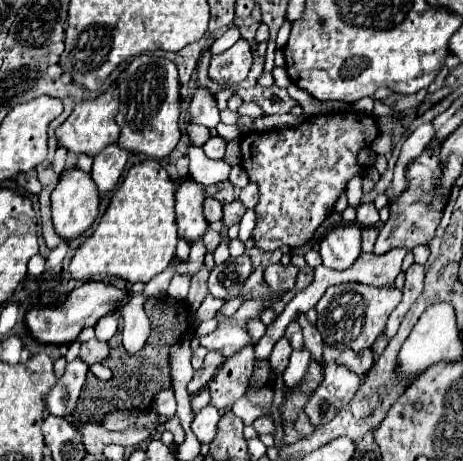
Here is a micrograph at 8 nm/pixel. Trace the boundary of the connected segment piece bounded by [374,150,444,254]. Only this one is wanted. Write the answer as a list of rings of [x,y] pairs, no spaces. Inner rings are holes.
[[[426,150],[420,158],[416,158],[406,172],[406,180],[408,180],[408,188],[404,192],[404,196],[400,196],[400,200],[396,204],[390,206],[390,220],[380,228],[378,240],[374,244],[374,254],[384,254],[392,248],[408,248],[412,250],[418,244],[428,244],[438,228],[438,222],[442,218],[442,200],[436,198],[434,194],[434,186],[440,178],[440,160],[436,150]]]

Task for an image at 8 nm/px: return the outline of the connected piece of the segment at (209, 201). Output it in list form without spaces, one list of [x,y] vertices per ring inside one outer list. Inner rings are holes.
[[[206,198],[204,200],[204,218],[208,220],[208,222],[216,222],[216,220],[222,220],[222,204],[218,202],[218,200],[214,200],[214,198]]]

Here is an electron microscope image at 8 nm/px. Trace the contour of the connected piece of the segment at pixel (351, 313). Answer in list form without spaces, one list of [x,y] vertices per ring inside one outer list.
[[[348,282],[332,286],[324,292],[320,302],[316,304],[318,322],[316,328],[320,330],[324,344],[336,348],[336,350],[366,350],[374,344],[374,340],[384,332],[384,324],[392,310],[398,306],[402,292],[398,288],[368,288],[366,284]]]

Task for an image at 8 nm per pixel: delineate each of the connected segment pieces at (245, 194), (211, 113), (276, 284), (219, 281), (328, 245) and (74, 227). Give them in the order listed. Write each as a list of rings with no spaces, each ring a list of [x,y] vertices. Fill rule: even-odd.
[[[248,184],[246,188],[242,188],[240,198],[238,198],[246,208],[254,208],[258,204],[258,188],[256,184]]]
[[[198,88],[194,98],[190,100],[190,122],[202,124],[210,130],[214,130],[220,122],[220,110],[216,106],[216,100],[204,88]]]
[[[272,264],[264,270],[264,282],[270,286],[274,298],[278,298],[280,294],[288,292],[294,288],[296,284],[296,274],[298,268],[296,266],[282,266],[282,264]]]
[[[246,254],[238,258],[228,258],[224,264],[214,266],[214,270],[210,272],[210,280],[208,280],[210,294],[222,300],[230,300],[238,296],[250,272],[252,272],[252,264]]]
[[[342,224],[326,234],[320,242],[322,264],[332,270],[350,268],[360,256],[360,226],[358,224]]]
[[[78,168],[64,172],[58,186],[52,192],[52,224],[56,234],[66,242],[82,236],[98,218],[98,206],[100,206],[100,196],[96,192],[96,184],[92,184],[90,180],[90,174]]]

